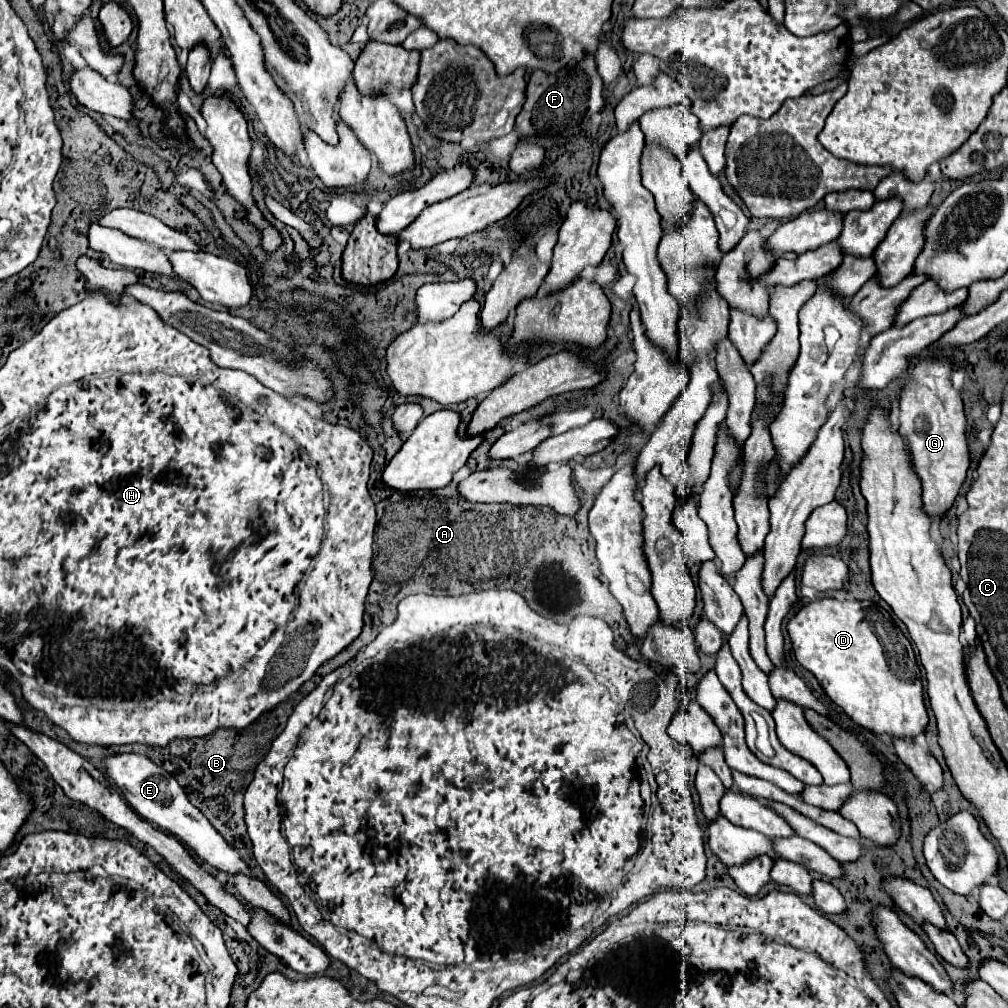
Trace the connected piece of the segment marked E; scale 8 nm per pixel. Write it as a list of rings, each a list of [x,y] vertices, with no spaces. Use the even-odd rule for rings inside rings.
[[[120,753],[120,755],[110,755],[106,759],[106,773],[110,779],[116,781],[120,793],[124,799],[130,803],[130,807],[148,823],[160,827],[162,831],[172,833],[188,849],[192,849],[204,863],[212,865],[218,871],[224,871],[228,875],[248,875],[252,877],[252,871],[248,863],[240,857],[240,853],[210,825],[210,821],[196,809],[182,787],[176,783],[176,779],[164,771],[162,767],[154,765],[148,757],[136,755],[136,753]]]

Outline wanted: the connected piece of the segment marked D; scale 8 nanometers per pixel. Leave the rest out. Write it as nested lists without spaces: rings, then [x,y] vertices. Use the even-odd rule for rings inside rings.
[[[826,597],[802,605],[788,621],[788,633],[798,663],[816,675],[828,697],[840,705],[854,723],[874,733],[890,733],[890,737],[916,737],[926,731],[928,715],[922,697],[922,673],[908,637],[888,611],[872,601],[836,601]]]

